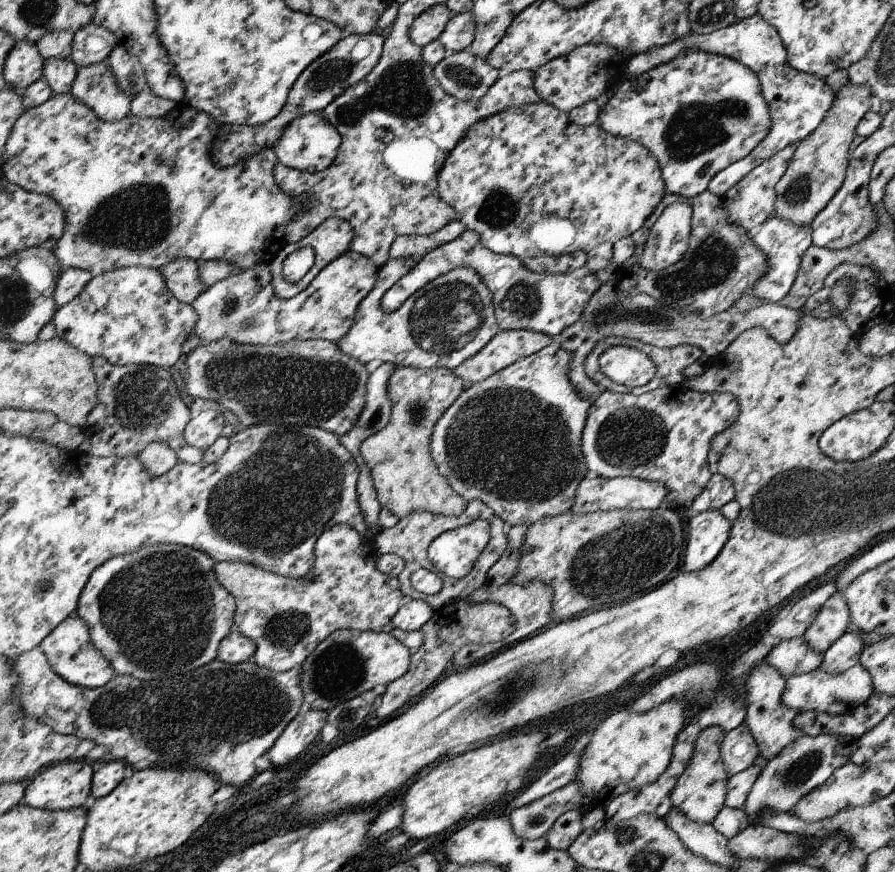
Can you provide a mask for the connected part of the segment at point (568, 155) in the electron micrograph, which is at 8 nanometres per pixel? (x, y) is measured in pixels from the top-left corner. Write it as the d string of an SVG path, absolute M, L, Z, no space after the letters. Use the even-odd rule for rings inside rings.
M543 101L504 110L479 122L460 148L452 152L452 158L448 158L448 166L443 166L438 178L438 187L439 194L444 194L444 202L456 206L456 220L466 224L467 230L474 230L484 247L520 260L588 251L604 242L614 245L645 226L666 193L662 168L642 143L609 134L598 123L578 126L571 122L568 113Z

